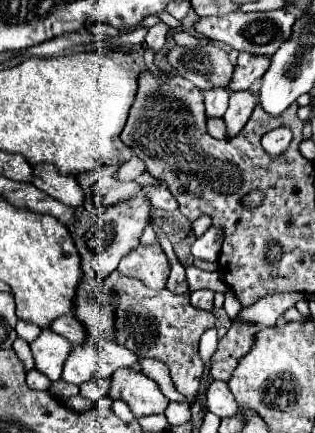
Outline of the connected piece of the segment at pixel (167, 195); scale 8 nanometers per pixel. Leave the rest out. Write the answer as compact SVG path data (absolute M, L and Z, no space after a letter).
M146 185L146 195L150 195L152 199L152 205L158 207L158 209L164 209L164 211L176 211L178 209L178 201L174 199L174 195L166 189L166 187L156 187L156 185Z

